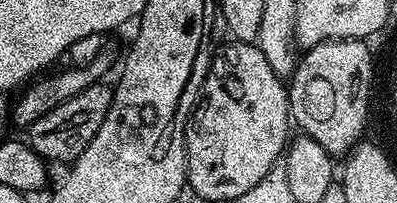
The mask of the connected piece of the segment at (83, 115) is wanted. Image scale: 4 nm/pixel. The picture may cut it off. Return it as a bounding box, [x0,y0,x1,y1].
[27,82,113,165]

